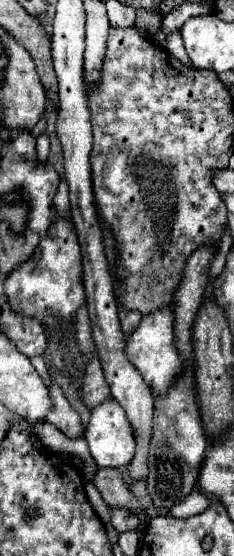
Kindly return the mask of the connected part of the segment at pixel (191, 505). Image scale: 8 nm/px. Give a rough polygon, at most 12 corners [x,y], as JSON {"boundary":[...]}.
{"boundary":[[190,492],[170,510],[174,518],[190,518],[208,508],[202,492]]}

